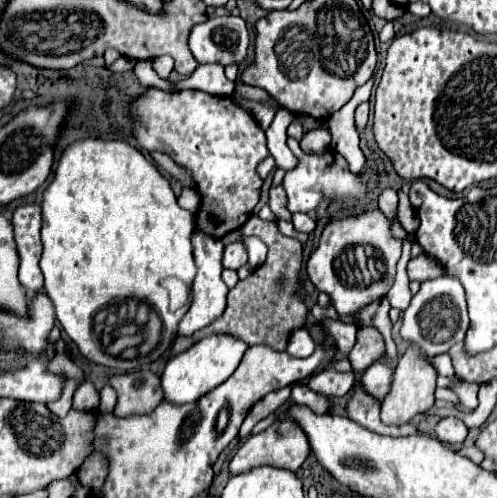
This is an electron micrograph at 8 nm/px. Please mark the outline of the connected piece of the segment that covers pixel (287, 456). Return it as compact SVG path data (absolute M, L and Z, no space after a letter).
M281 417L269 429L247 437L247 441L235 453L229 469L231 469L231 475L237 475L241 471L247 471L247 469L253 469L253 467L259 467L259 465L273 465L273 467L297 471L303 465L303 461L309 457L309 453L311 453L311 445L309 445L309 439L307 439L305 431L301 431L299 425L293 419Z

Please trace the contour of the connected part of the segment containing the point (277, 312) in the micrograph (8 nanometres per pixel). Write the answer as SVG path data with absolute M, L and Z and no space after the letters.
M253 215L243 227L243 233L255 235L263 239L263 243L269 247L267 261L253 269L253 273L239 281L227 295L227 309L215 323L211 323L207 329L197 331L191 339L187 337L177 337L175 345L171 347L171 357L185 351L189 345L199 341L205 335L215 335L215 333L231 333L239 339L243 339L247 345L269 345L275 351L285 351L287 341L295 329L301 329L307 325L307 315L309 309L299 295L299 271L303 265L303 245L297 239L285 237L279 233L275 221L263 221L257 215Z

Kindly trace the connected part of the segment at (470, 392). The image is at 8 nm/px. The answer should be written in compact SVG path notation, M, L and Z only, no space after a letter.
M461 381L459 383L450 385L449 388L451 388L451 390L457 394L460 403L464 407L470 410L474 410L477 408L479 390L478 384Z

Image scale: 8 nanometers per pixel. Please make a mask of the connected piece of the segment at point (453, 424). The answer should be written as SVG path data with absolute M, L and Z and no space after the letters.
M445 417L439 421L439 425L435 427L437 439L447 443L447 445L461 445L469 433L469 429L465 427L465 423L457 417Z

